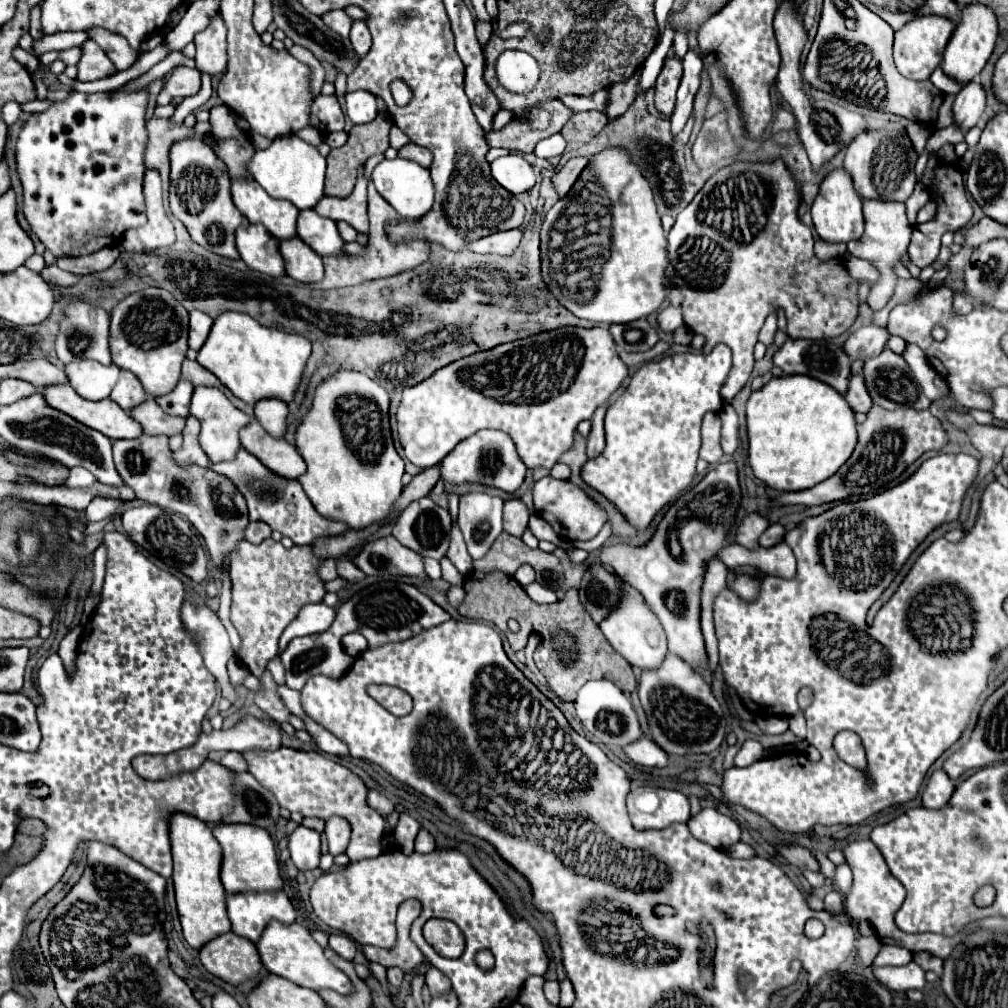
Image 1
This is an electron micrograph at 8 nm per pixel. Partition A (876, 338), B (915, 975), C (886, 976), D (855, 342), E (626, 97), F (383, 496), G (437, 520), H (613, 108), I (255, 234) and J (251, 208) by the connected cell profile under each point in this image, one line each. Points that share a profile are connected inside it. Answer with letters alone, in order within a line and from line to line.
A D
B C
E H
F
G
I
J

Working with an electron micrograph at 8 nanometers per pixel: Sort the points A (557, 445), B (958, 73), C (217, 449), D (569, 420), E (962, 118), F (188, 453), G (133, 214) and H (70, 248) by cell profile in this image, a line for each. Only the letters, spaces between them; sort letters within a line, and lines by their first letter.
A D
B
C
E
F
G H

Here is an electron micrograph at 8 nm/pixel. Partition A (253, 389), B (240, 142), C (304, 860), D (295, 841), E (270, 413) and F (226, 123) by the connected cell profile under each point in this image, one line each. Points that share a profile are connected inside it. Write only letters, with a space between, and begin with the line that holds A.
A
B F
C D
E

